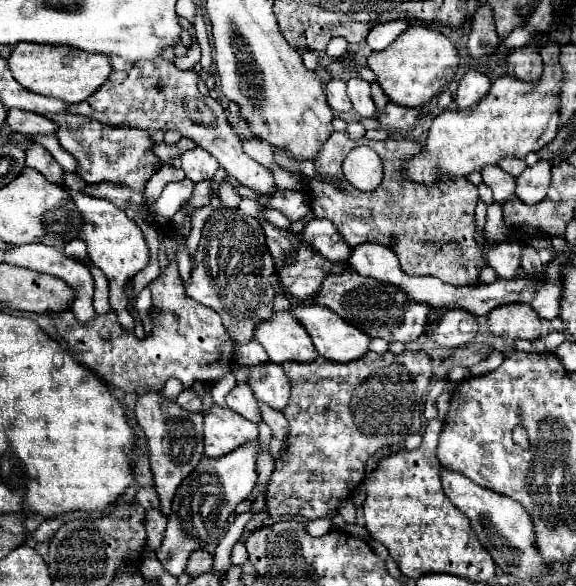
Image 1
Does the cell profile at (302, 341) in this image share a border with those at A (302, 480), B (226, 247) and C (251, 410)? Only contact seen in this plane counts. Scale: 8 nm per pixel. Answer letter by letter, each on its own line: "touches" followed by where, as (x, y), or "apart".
A: touches (298, 362)
B: touches (259, 324)
C: apart

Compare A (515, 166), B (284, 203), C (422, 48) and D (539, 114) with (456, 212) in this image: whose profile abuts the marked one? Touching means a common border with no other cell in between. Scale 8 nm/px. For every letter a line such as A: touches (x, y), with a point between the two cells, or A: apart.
A: apart
B: touches (310, 201)
C: apart
D: touches (425, 183)

